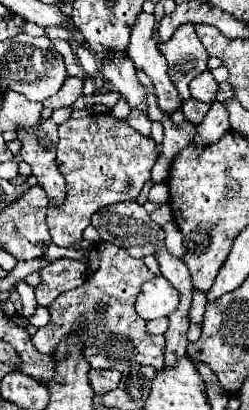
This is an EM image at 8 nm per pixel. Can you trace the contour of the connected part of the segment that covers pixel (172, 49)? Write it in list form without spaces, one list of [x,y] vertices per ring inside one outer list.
[[[192,23],[180,25],[170,41],[160,43],[158,49],[168,61],[168,75],[182,101],[190,99],[190,81],[206,71],[208,51],[200,45]]]

